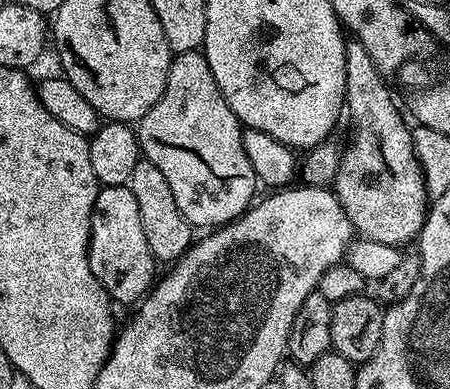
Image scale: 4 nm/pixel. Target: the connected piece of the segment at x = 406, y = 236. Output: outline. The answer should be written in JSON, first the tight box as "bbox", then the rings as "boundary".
{"bbox":[333,40,427,248],"boundary":[[[357,40],[346,43],[343,51],[343,72],[345,75],[345,106],[351,109],[351,118],[355,121],[355,135],[351,138],[351,151],[346,151],[339,173],[333,181],[335,195],[345,208],[351,225],[364,239],[379,241],[381,244],[398,248],[406,242],[414,243],[418,239],[423,221],[427,218],[427,191],[423,184],[423,174],[413,152],[413,140],[409,126],[403,123],[391,94],[387,91],[384,75],[375,69],[369,52]]]}

